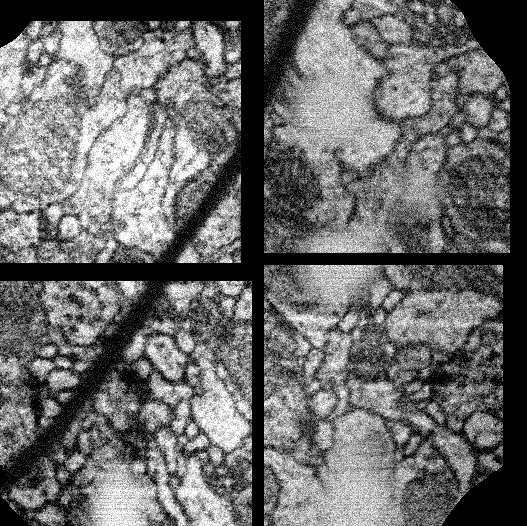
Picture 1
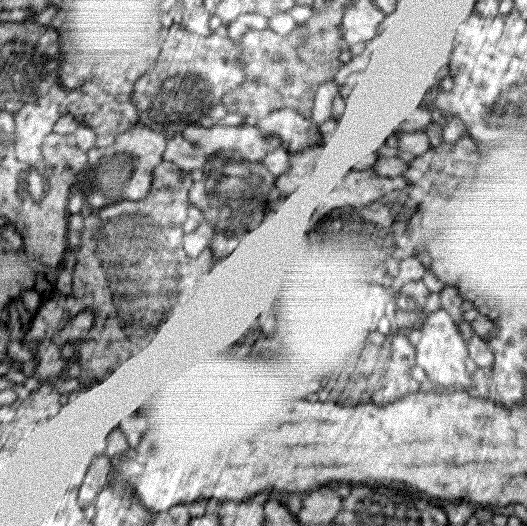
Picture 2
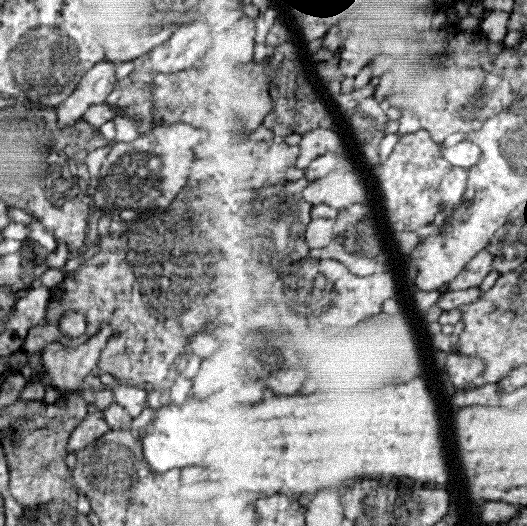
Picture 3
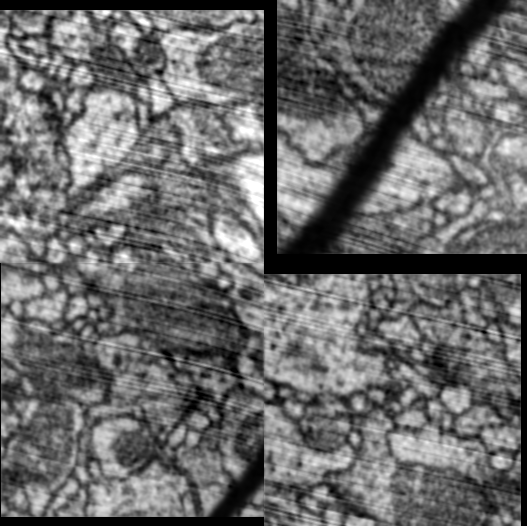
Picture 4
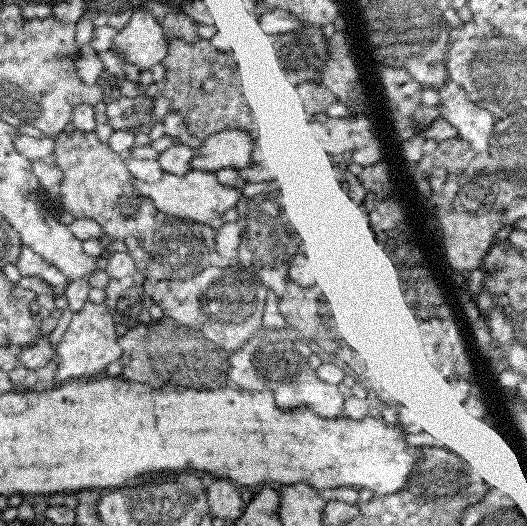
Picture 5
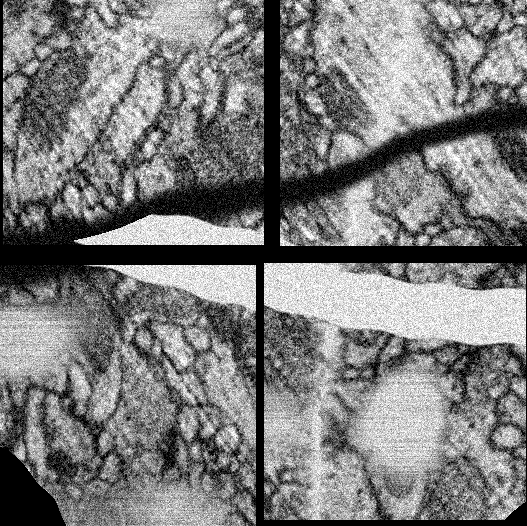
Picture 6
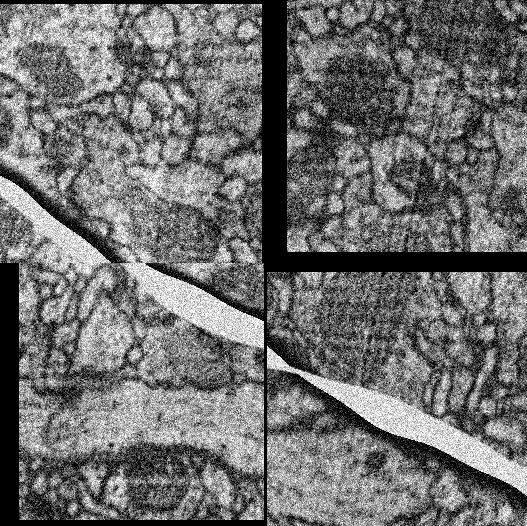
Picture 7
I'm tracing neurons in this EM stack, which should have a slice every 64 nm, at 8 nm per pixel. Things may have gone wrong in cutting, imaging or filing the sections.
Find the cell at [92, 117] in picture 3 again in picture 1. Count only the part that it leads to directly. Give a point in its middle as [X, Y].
[69, 226]

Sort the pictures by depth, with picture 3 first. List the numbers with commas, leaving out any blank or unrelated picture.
3, 5, 2, 7, 6, 4, 1

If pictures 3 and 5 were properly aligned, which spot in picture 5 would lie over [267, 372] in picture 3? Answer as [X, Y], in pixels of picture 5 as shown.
[270, 373]

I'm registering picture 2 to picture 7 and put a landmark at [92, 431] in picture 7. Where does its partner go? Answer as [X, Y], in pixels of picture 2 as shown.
[463, 467]

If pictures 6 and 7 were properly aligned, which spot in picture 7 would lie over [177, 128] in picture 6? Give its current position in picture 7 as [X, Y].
[428, 293]

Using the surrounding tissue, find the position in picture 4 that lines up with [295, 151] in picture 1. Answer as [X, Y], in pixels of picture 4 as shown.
[323, 118]

